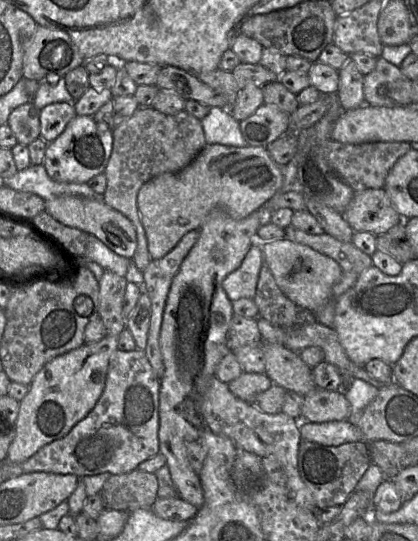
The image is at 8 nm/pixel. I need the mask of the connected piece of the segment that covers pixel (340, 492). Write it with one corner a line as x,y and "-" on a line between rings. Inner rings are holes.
301,440
297,456
297,469
301,480
311,491
317,510
342,506
356,490
368,467
372,464
369,445
365,442
348,442
339,446
325,446

